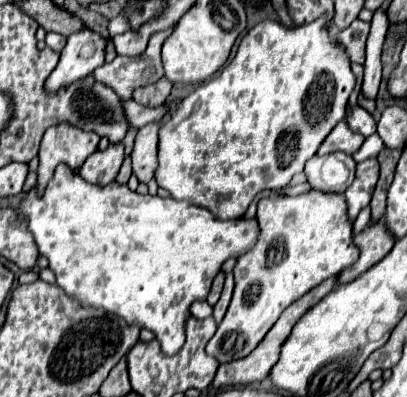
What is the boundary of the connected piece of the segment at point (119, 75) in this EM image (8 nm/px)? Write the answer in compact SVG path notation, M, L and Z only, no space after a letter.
M172 28L156 32L144 54L140 56L116 56L112 62L102 64L94 72L94 80L112 88L122 100L130 100L132 92L140 86L148 86L164 76L160 48Z

